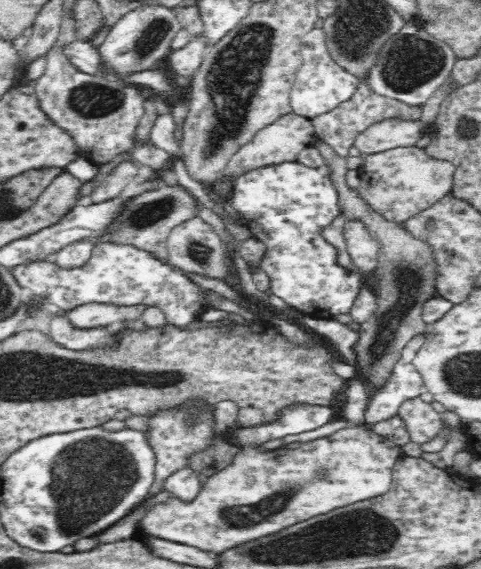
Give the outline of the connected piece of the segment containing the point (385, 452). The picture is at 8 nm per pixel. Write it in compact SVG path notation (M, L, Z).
M364 425L342 428L328 437L298 444L297 449L282 446L264 451L262 444L246 442L224 469L208 475L191 500L174 495L162 503L148 505L138 525L146 535L220 553L220 549L240 541L276 533L311 517L386 493L400 452L401 446Z

